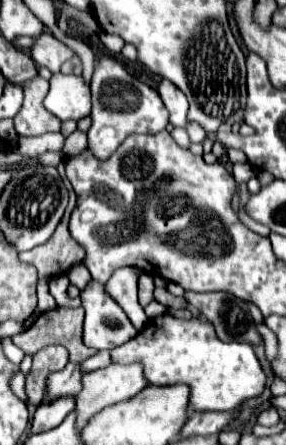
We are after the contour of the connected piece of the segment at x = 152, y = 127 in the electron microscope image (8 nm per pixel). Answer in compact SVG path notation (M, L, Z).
M103 55L95 63L95 73L91 79L91 93L93 93L93 111L91 119L93 125L89 129L89 149L99 159L107 159L123 143L123 139L131 133L159 133L169 123L169 111L165 109L159 93L149 85L141 83L133 75L129 75L123 65Z

